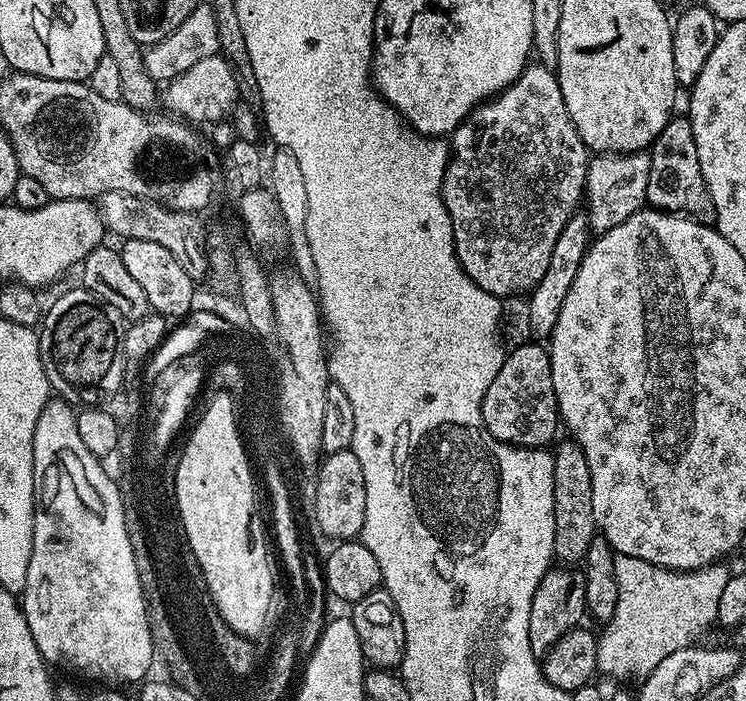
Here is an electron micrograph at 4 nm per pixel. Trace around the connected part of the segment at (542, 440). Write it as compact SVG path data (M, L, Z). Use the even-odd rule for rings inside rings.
M532 343L536 344L520 344L505 355L498 374L494 374L494 382L490 382L490 390L486 390L482 418L489 434L503 444L547 449L557 439L556 427L559 429L562 421L560 411L556 408L548 349L543 343Z

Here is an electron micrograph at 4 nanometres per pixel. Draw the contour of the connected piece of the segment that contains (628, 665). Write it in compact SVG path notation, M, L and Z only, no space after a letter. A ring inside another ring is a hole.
M619 554L614 558L614 578L618 578L618 606L614 606L614 618L603 625L604 628L598 632L597 639L597 666L601 673L605 672L608 676L613 676L616 680L636 680L643 682L662 659L669 657L676 650L688 648L694 644L694 641L710 624L717 623L716 615L718 614L718 601L722 599L722 586L726 579L725 565L717 562L709 564L706 568L696 568L692 572L672 572L669 568L663 568L650 562L642 562L642 558L630 558Z

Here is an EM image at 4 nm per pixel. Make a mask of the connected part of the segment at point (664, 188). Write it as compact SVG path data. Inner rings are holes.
M676 114L658 134L650 149L650 182L646 186L646 201L662 212L688 216L700 224L716 223L714 198L702 178L702 166L698 166L698 146L694 146L692 123L687 115Z

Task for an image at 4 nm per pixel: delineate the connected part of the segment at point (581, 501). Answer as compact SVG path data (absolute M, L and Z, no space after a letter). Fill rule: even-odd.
M562 440L554 448L554 556L565 565L576 566L583 561L586 550L590 550L590 542L598 534L594 490L590 486L590 464L586 462L586 454L575 440Z

